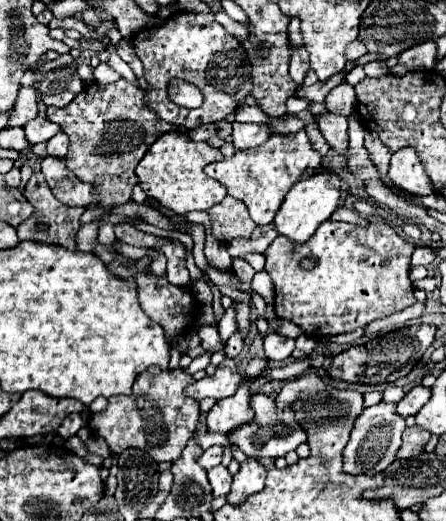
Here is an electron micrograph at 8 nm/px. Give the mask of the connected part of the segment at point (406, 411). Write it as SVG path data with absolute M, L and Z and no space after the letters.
M416 385L412 387L406 397L398 403L398 413L402 417L408 417L408 415L416 415L420 411L420 407L430 399L430 387L424 387L424 385Z

